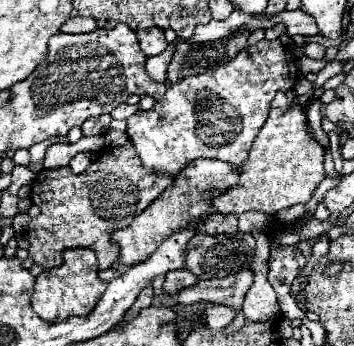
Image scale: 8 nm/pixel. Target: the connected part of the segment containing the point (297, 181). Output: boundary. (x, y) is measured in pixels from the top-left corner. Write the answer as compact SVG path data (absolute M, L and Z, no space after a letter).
M277 92L271 102L269 118L261 126L249 160L241 166L239 182L213 198L213 206L221 214L243 214L259 210L265 214L277 214L279 210L311 200L317 184L325 178L323 174L325 148L307 132L307 116L297 104L297 92Z

